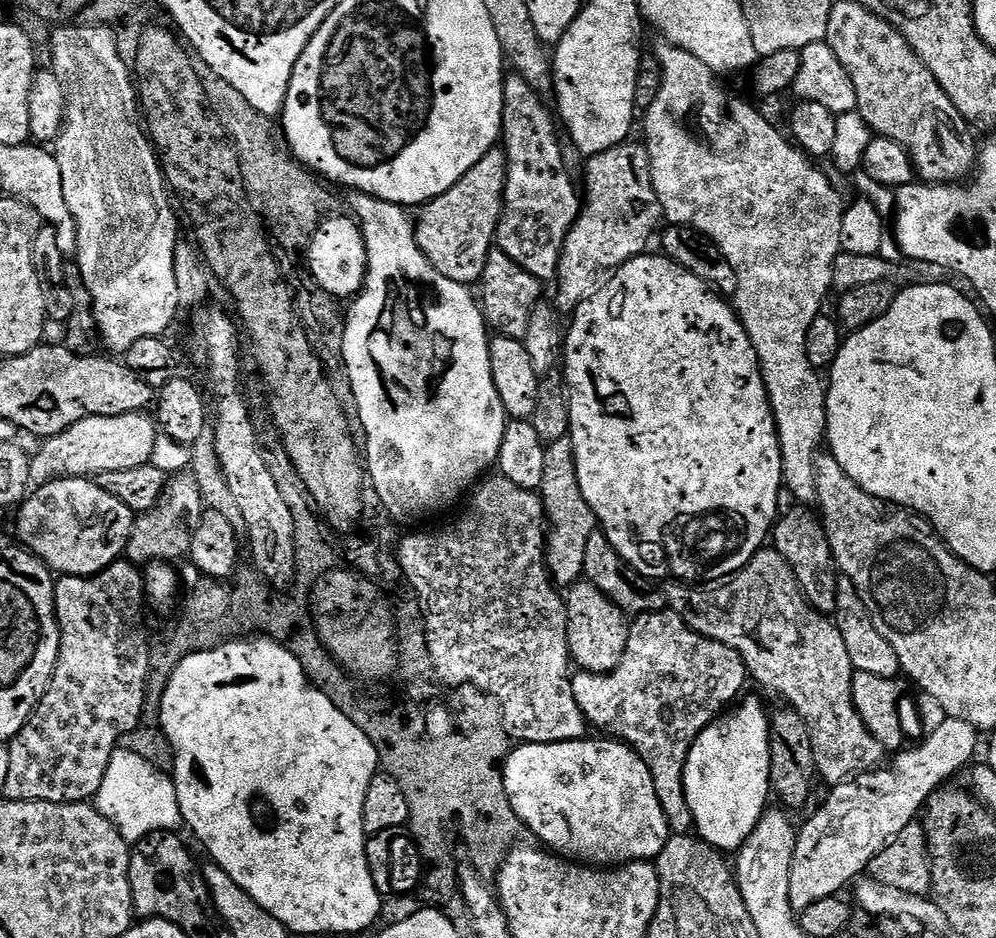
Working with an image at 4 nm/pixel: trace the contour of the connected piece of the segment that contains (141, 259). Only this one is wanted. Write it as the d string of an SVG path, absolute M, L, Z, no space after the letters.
M91 29L87 31L60 32L60 35L56 36L55 42L50 45L50 52L52 52L53 64L51 64L51 67L64 82L64 94L66 97L64 127L60 137L54 142L54 155L58 162L58 170L62 170L62 194L66 194L66 206L70 206L70 214L74 214L74 222L76 223L77 253L74 260L75 263L80 265L82 270L82 282L86 282L86 290L90 290L94 318L100 331L103 347L105 349L108 347L109 350L107 349L107 351L109 353L123 354L128 352L130 346L134 346L134 342L139 342L141 338L163 337L165 335L164 331L171 326L176 312L179 313L181 311L178 278L174 276L174 250L178 243L178 237L176 237L177 209L170 199L170 192L166 187L164 173L159 160L156 158L156 149L153 148L151 140L148 139L145 129L141 127L142 120L138 115L138 92L134 87L132 73L121 68L120 60L116 57L116 49L113 47L112 37L108 35L108 32L92 31Z

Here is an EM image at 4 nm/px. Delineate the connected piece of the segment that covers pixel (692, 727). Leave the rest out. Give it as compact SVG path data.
M647 612L644 616L635 617L631 621L626 642L626 654L622 662L612 672L577 671L572 676L574 702L578 702L578 710L597 733L608 738L615 738L621 744L633 748L646 762L650 774L654 778L654 790L658 794L658 802L662 802L662 810L668 819L668 830L672 834L688 834L693 831L690 802L686 802L684 789L684 771L686 758L693 742L707 724L711 724L717 716L729 707L728 704L744 688L746 669L740 653L722 642L714 642L698 634L677 612Z

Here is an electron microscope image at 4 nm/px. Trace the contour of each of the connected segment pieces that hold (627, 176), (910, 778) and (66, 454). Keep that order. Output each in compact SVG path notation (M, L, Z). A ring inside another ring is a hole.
M625 142L606 150L597 156L587 157L584 168L584 190L582 186L582 207L572 229L566 234L566 242L560 259L558 280L560 288L568 292L573 288L580 292L584 287L595 290L602 283L600 268L615 270L621 268L633 256L643 256L649 251L652 235L661 227L662 213L658 194L654 194L654 182L650 174L650 154L643 143Z
M946 718L938 730L923 737L925 740L917 748L901 751L893 759L897 760L892 768L884 766L835 785L828 801L805 822L804 829L799 829L790 870L793 909L799 913L818 898L843 893L843 888L848 883L849 887L863 873L860 871L865 871L874 857L921 815L932 793L947 785L955 772L973 763L976 737L974 726Z
M135 412L134 414L118 414L117 416L95 416L82 422L74 422L62 434L49 436L31 457L32 478L37 485L47 484L49 480L57 479L58 474L64 476L82 476L98 478L110 470L134 470L134 466L149 463L154 454L154 446L158 435L158 425L151 415Z

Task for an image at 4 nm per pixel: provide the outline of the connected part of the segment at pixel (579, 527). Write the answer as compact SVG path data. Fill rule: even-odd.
M571 435L547 445L546 466L542 473L542 486L538 491L541 500L544 501L546 517L544 562L548 565L553 584L571 586L584 576L586 542L590 534L598 528L596 515L592 513L586 498L582 498L582 486L578 486L578 470Z

